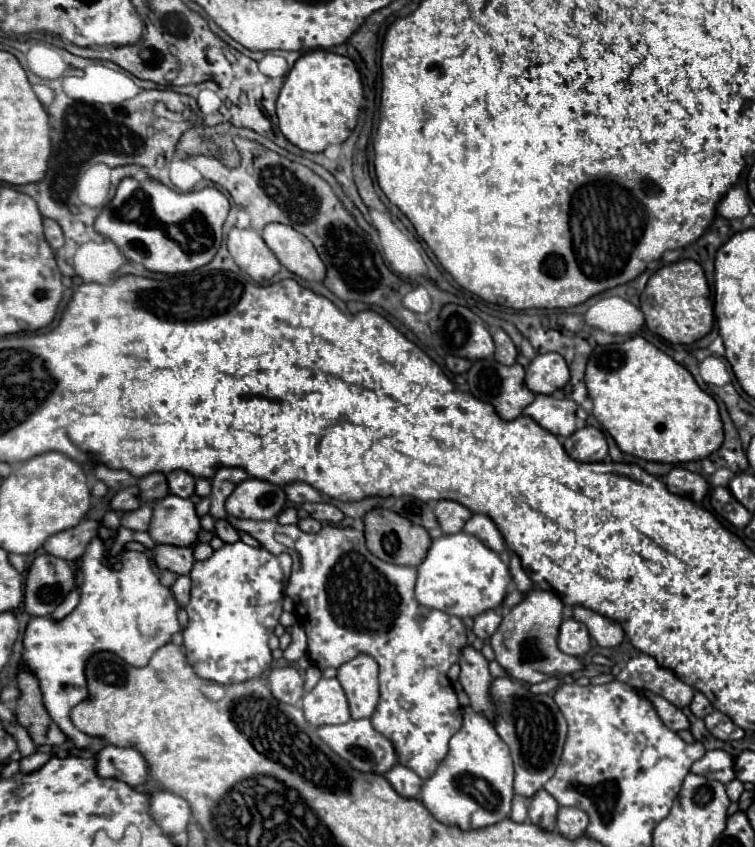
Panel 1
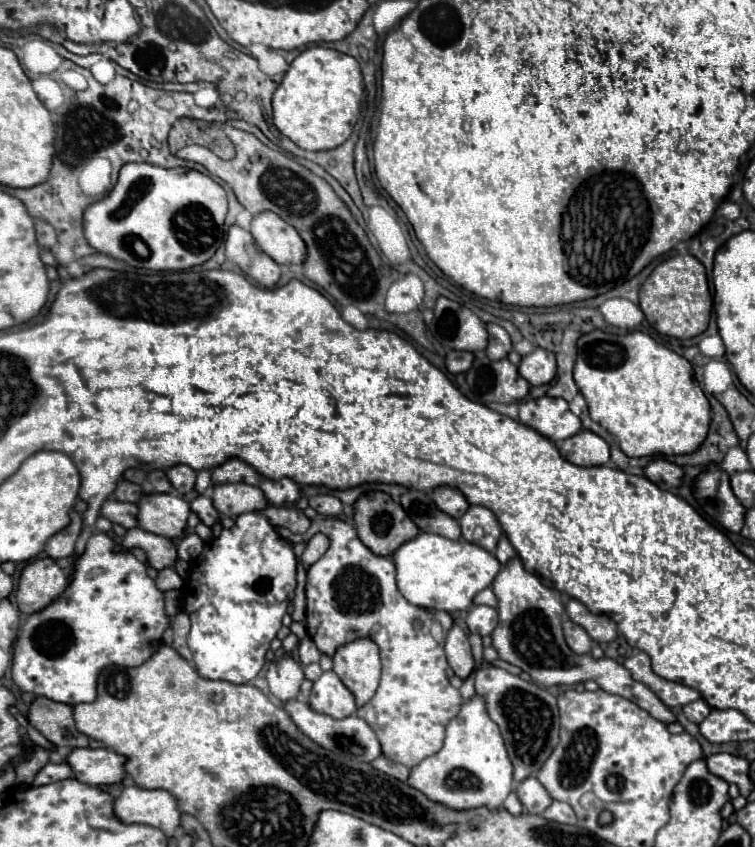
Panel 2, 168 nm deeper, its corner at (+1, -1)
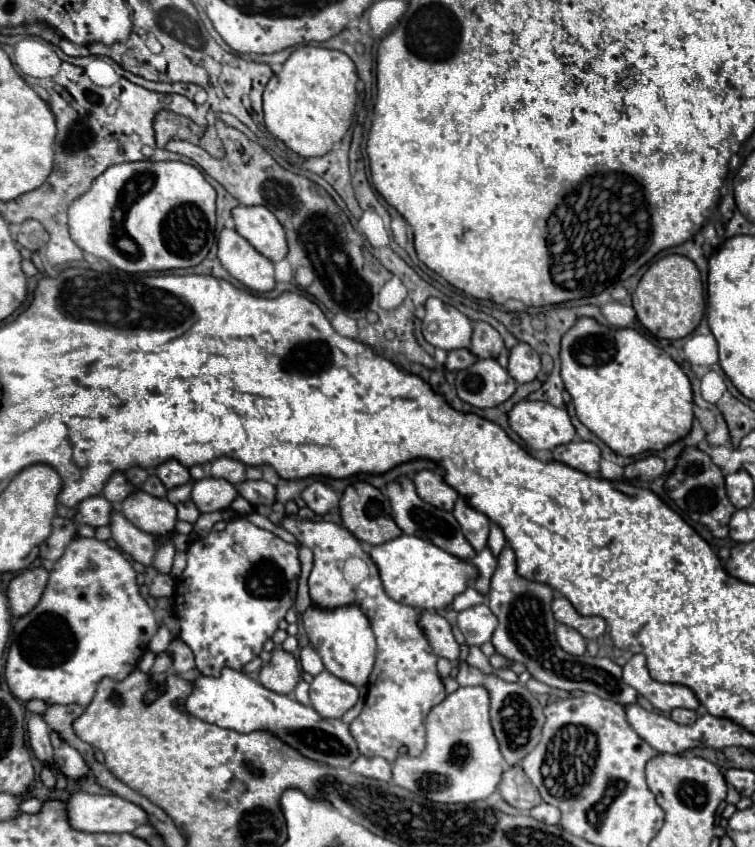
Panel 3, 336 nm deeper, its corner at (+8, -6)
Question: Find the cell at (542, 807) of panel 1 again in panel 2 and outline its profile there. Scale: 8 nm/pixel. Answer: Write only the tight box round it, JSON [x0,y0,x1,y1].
[516,775,552,815]

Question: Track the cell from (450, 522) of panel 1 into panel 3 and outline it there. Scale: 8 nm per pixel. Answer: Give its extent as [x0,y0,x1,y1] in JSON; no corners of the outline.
[413,470,459,512]

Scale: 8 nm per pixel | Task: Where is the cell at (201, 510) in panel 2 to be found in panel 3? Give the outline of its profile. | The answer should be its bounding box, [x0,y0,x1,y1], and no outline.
[177,500,199,524]

